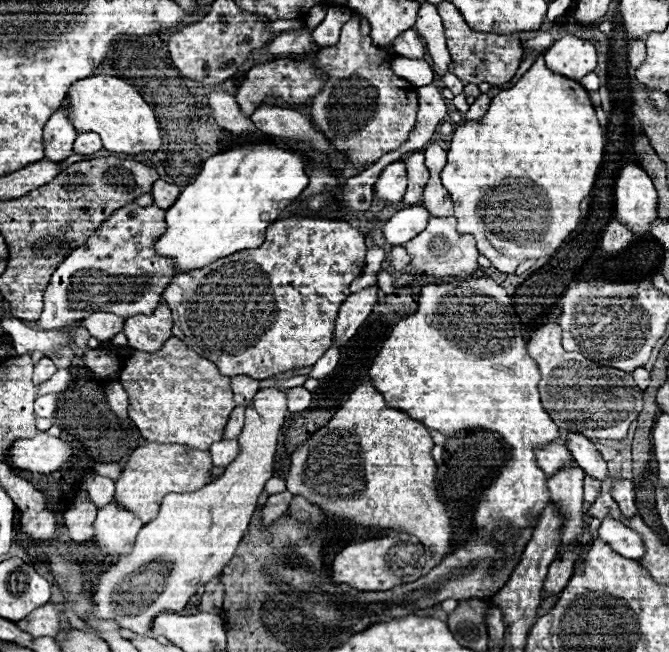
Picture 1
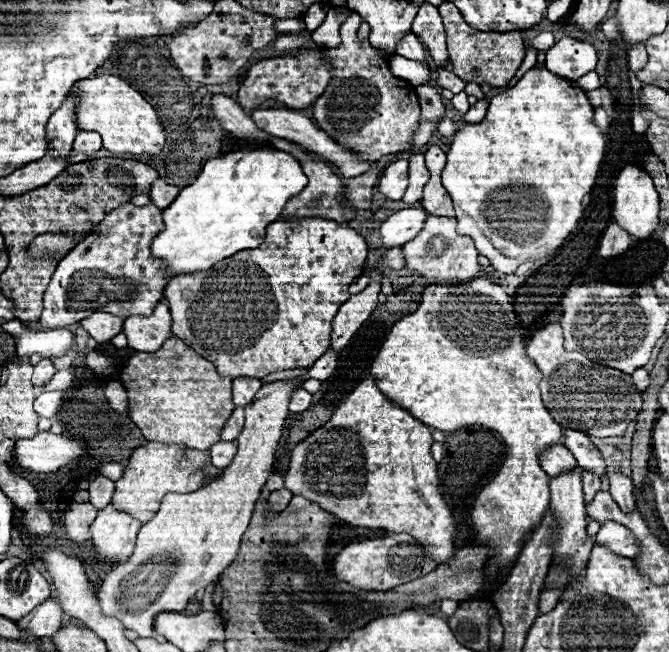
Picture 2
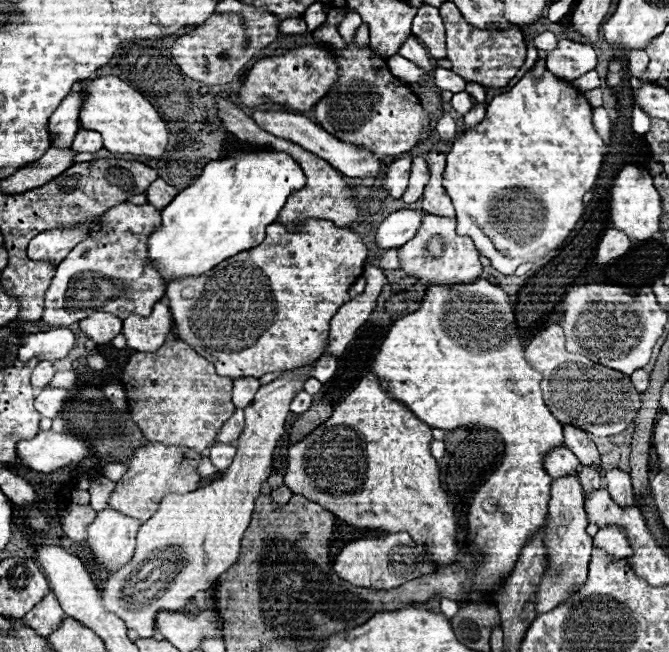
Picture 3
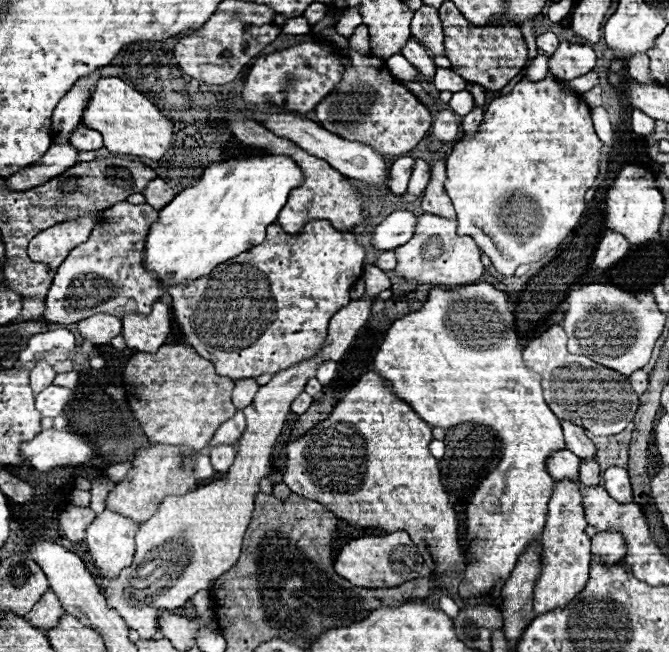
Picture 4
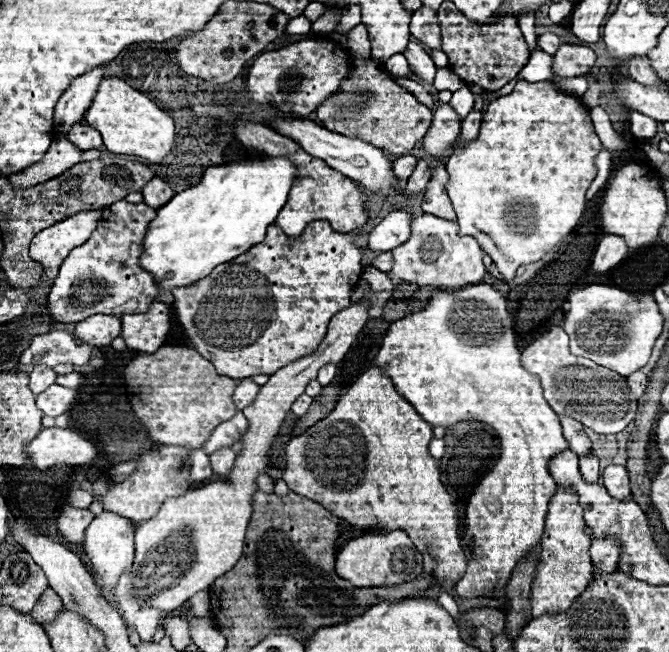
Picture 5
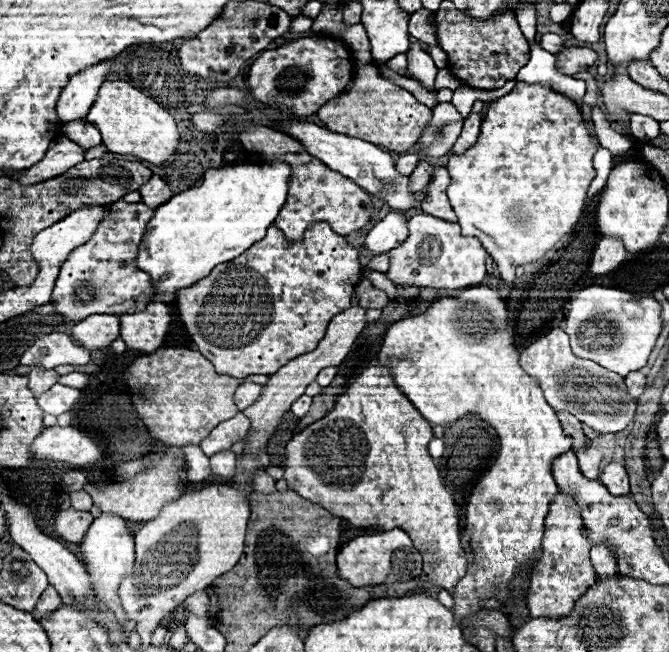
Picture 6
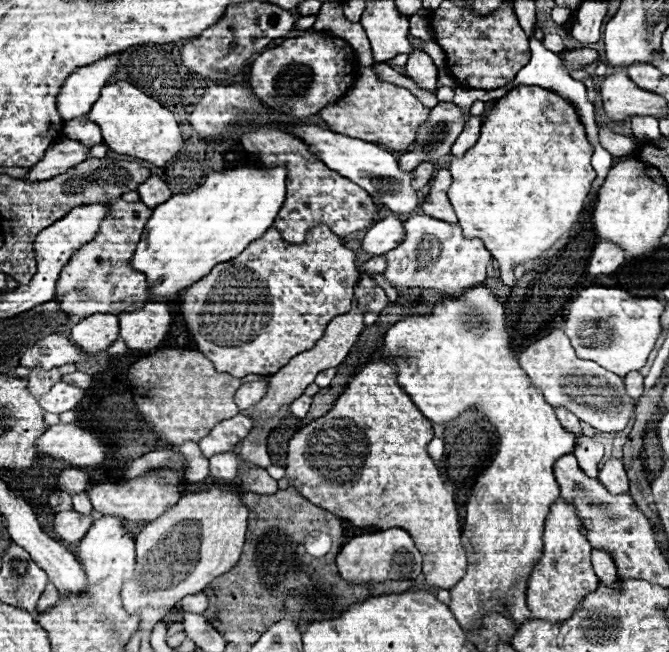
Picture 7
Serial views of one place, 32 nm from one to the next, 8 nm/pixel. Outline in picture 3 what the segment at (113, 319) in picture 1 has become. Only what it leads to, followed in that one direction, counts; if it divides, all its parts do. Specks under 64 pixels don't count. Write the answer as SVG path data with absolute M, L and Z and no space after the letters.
M96 312L80 322L80 330L86 332L96 344L106 344L122 332L122 320L108 312Z

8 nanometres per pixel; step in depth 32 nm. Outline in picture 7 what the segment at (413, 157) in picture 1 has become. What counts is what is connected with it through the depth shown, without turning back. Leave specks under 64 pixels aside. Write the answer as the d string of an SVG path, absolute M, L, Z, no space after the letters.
M422 162L422 164L414 170L414 174L416 174L416 182L412 182L412 184L416 186L416 190L422 190L422 188L432 180L436 168L438 168L438 166L432 164L432 162Z

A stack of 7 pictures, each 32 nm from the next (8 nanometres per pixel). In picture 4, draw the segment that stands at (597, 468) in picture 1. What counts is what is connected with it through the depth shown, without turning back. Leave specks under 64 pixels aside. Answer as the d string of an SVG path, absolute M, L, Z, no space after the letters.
M562 422L564 428L564 438L568 442L568 450L572 450L580 460L596 460L596 446L594 442L586 436L584 428L572 424L572 422Z

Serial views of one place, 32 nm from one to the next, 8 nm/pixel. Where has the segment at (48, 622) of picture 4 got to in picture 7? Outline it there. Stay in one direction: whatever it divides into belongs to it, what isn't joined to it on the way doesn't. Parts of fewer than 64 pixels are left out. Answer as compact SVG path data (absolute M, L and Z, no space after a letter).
M48 582L46 590L42 592L42 596L40 596L40 600L38 600L36 614L44 612L44 610L48 610L48 608L52 608L52 606L56 606L56 602L58 602L58 600L60 600L60 594L58 594L58 590L54 588L54 584L50 584L50 582Z

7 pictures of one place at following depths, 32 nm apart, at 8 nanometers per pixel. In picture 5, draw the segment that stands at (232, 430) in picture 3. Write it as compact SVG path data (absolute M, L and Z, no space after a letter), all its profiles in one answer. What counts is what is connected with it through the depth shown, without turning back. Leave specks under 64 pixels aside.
M238 412L238 414L236 414L234 418L230 418L230 420L222 422L222 424L212 432L212 436L206 440L206 444L204 444L206 454L212 454L212 450L218 450L218 448L222 448L222 446L234 446L234 444L240 440L240 436L246 432L246 428L248 428L248 420L244 418L242 412Z

